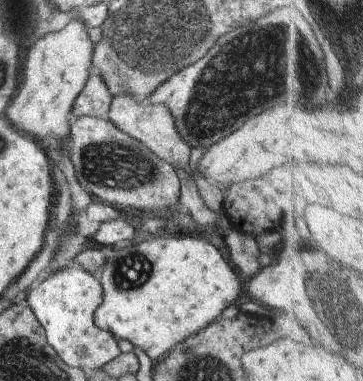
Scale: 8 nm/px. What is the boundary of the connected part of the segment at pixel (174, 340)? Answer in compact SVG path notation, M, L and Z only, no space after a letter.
M157 235L156 239L132 243L125 249L117 249L106 259L101 272L99 278L103 288L103 301L93 314L95 325L112 333L118 340L127 339L135 347L145 351L154 363L162 359L165 353L187 341L191 335L219 320L223 311L241 294L241 282L221 251L198 236Z

